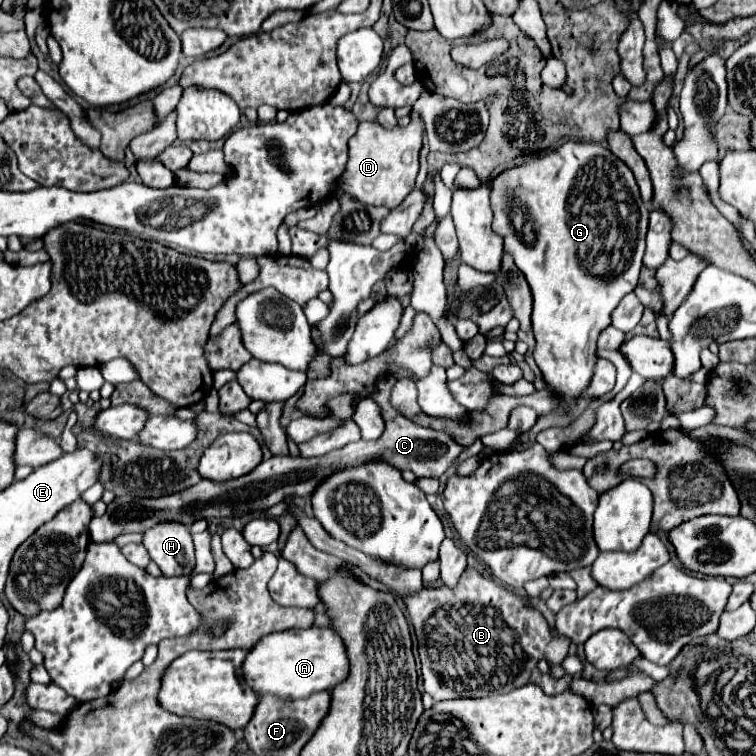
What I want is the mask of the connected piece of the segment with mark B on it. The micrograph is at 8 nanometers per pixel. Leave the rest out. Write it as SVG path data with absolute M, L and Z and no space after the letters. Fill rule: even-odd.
M468 567L456 587L446 587L444 583L436 587L424 587L416 595L406 597L404 603L412 615L412 625L418 639L424 691L430 693L434 701L460 697L488 697L492 693L508 693L526 683L540 685L548 695L558 695L570 689L570 675L554 679L550 675L540 673L540 669L536 667L538 659L548 659L550 663L560 665L568 655L570 639L562 635L552 635L548 621L538 609L528 607L522 597L510 593L498 581L480 575L476 569Z

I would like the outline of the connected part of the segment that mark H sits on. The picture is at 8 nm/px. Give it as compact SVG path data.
M164 521L142 533L144 547L166 577L188 575L194 567L194 543L186 525Z

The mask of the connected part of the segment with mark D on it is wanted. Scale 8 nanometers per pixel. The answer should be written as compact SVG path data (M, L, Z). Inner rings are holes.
M416 113L410 115L412 121L408 127L394 127L384 129L380 123L362 121L358 125L356 135L350 139L350 155L348 155L348 167L344 169L342 181L338 179L338 187L342 185L342 191L356 197L358 201L366 205L376 207L388 207L396 209L402 199L414 189L414 181L418 175L418 153L422 149L422 131L424 125ZM390 175L402 175L402 177L390 177Z

